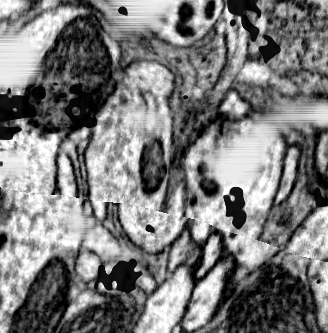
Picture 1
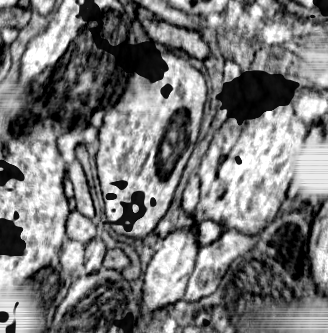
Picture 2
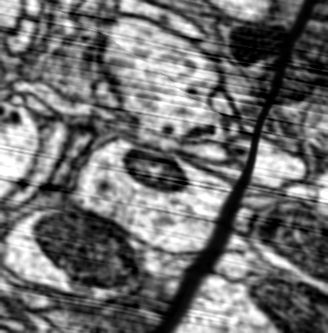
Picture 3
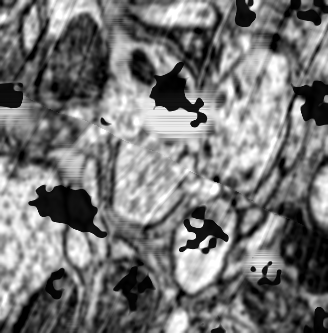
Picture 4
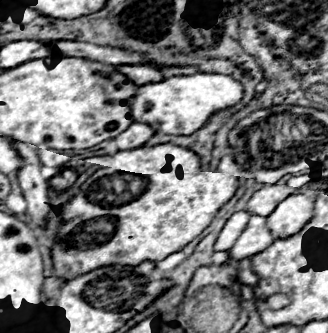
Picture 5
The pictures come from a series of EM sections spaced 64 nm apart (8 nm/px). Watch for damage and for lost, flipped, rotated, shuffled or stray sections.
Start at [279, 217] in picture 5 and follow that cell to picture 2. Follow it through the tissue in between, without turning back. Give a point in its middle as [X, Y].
[72, 255]

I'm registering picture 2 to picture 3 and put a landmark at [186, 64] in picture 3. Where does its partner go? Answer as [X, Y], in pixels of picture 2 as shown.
[262, 180]

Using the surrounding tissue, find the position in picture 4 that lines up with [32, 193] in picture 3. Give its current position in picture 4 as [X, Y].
[117, 10]

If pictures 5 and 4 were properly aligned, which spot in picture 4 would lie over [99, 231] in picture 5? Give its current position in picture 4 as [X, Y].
[138, 61]

